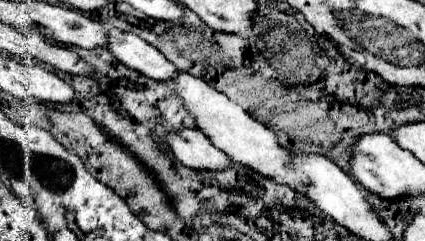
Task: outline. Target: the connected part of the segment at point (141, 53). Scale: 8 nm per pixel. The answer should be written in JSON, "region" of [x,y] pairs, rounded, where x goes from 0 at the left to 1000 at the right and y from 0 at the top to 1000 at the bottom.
{"region":[[[266,116],[256,133],[256,207],[266,232],[275,232],[285,266],[322,299],[336,299],[341,315],[369,340],[402,340],[426,299],[369,199],[304,133]]]}

